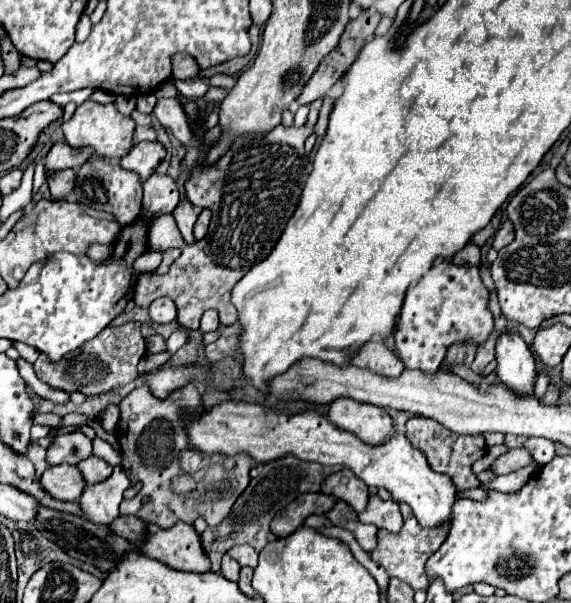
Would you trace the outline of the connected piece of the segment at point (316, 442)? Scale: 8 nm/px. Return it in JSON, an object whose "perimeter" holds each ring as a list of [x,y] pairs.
{"perimeter":[[[223,401],[211,409],[203,409],[201,413],[181,411],[179,419],[185,425],[185,433],[191,445],[205,455],[219,453],[235,457],[239,453],[247,453],[257,463],[269,463],[273,459],[285,457],[287,453],[293,453],[303,461],[317,461],[321,465],[345,465],[369,487],[385,487],[393,501],[407,503],[421,527],[433,529],[451,525],[453,503],[457,499],[453,479],[445,473],[433,471],[425,455],[411,447],[405,435],[393,435],[383,445],[371,447],[349,431],[335,427],[315,411],[279,415],[271,409],[247,401]]]}

